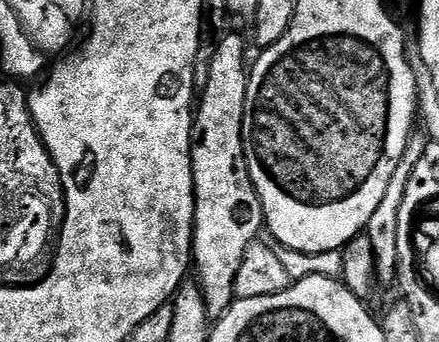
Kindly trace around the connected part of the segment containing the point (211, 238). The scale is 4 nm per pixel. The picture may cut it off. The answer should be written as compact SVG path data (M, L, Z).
M224 33L219 39L216 51L209 67L209 84L205 84L205 88L198 95L197 109L193 114L191 124L191 167L193 168L193 184L195 185L195 238L191 242L193 251L193 268L197 275L197 281L203 290L205 296L205 308L209 312L209 316L213 320L223 317L224 312L231 307L235 301L235 281L237 280L237 272L241 268L241 260L245 260L245 252L249 248L249 244L253 244L260 237L259 229L264 229L263 205L259 199L257 188L253 184L253 180L249 176L249 164L247 163L247 153L245 152L245 144L243 143L243 121L245 120L245 100L247 99L247 79L249 77L249 58L247 62L247 46L243 43L243 38L239 34Z

